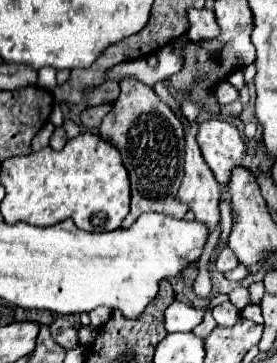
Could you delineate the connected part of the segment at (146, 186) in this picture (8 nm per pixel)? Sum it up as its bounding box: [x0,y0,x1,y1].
[98,78,188,228]

